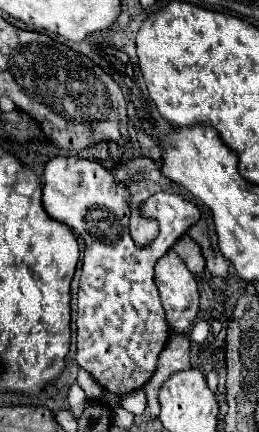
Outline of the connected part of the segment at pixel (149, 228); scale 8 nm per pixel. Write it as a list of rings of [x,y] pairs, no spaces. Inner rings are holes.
[[[140,204],[134,206],[134,214],[130,210],[130,216],[134,216],[134,230],[130,230],[130,236],[136,242],[136,246],[148,246],[150,242],[154,242],[154,238],[158,236],[158,222],[142,216]]]

